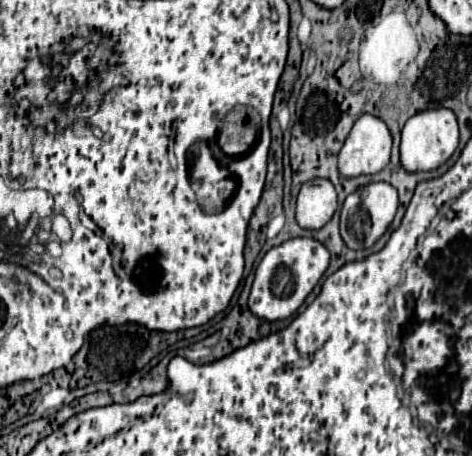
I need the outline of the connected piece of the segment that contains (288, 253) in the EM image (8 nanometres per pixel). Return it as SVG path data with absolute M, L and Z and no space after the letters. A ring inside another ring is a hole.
M292 238L280 246L274 246L270 252L266 252L260 266L256 268L254 284L248 298L250 312L256 318L268 322L290 318L302 306L312 288L318 284L328 264L330 264L330 252L318 240Z

